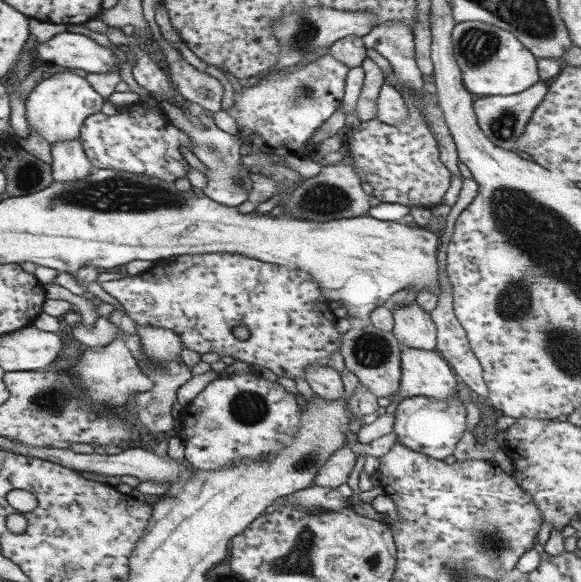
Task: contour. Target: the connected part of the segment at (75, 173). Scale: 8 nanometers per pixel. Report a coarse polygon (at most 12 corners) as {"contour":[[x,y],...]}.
{"contour":[[58,142],[53,177],[75,182],[94,170],[84,142]]}

